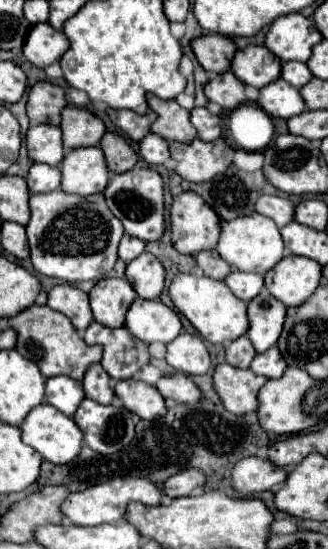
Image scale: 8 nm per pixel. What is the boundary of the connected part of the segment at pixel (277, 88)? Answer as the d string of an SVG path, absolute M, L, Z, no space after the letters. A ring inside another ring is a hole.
M283 78L261 88L257 104L273 118L291 118L305 110L305 102L295 86L289 86Z

